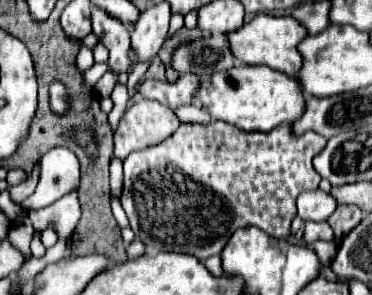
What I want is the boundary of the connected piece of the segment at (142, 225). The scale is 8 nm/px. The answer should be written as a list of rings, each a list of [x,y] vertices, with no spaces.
[[[212,120],[210,124],[182,124],[170,138],[166,138],[164,142],[132,152],[126,160],[124,160],[124,192],[122,192],[122,208],[130,220],[130,228],[134,230],[136,238],[144,242],[148,252],[178,252],[178,254],[190,254],[196,256],[200,262],[204,262],[210,256],[216,256],[222,252],[222,248],[226,246],[226,242],[230,240],[230,236],[238,230],[238,228],[246,228],[246,226],[256,226],[260,230],[264,230],[266,234],[286,240],[290,238],[290,222],[296,216],[296,198],[300,192],[306,190],[316,190],[320,184],[320,174],[314,170],[312,160],[314,154],[318,154],[318,150],[322,150],[322,146],[326,146],[326,138],[322,138],[316,132],[306,132],[300,138],[294,138],[290,134],[290,126],[288,124],[280,124],[276,128],[272,128],[270,132],[242,132],[226,122],[220,120]]]

